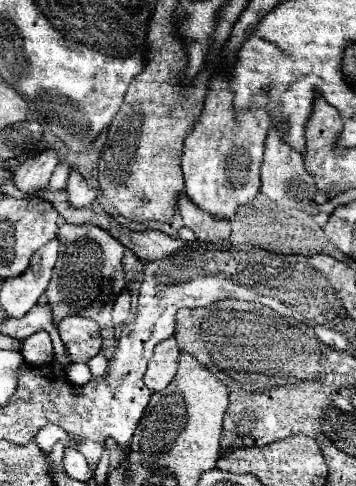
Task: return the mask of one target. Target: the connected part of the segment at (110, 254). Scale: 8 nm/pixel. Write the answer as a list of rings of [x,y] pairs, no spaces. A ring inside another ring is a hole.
[[[64,222],[60,226],[58,240],[60,240],[60,256],[54,266],[52,280],[46,288],[46,298],[48,298],[48,304],[52,306],[54,320],[58,322],[68,314],[92,310],[94,312],[92,316],[102,326],[104,346],[114,344],[114,328],[112,328],[108,312],[112,306],[110,302],[116,300],[116,294],[120,294],[122,288],[126,286],[126,272],[120,262],[126,248],[116,238],[112,238],[102,228],[96,228],[94,224],[74,226],[70,222]],[[94,302],[102,302],[102,304],[94,304]]]

